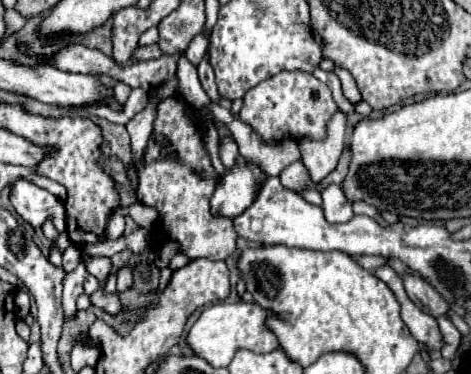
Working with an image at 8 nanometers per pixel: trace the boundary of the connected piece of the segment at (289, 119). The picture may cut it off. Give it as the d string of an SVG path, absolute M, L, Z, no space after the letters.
M281 71L279 75L259 83L243 97L243 107L239 117L249 123L263 139L283 139L283 137L311 137L323 139L325 125L329 117L337 111L337 105L331 97L331 89L315 79L311 73L303 71Z

